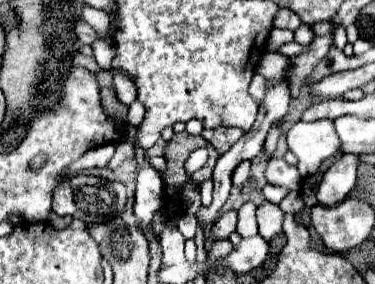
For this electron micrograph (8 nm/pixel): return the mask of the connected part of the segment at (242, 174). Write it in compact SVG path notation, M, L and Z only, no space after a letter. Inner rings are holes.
M244 161L244 163L240 163L240 167L236 167L236 171L232 173L232 183L234 183L236 187L240 187L240 185L246 185L248 179L250 179L250 161Z

